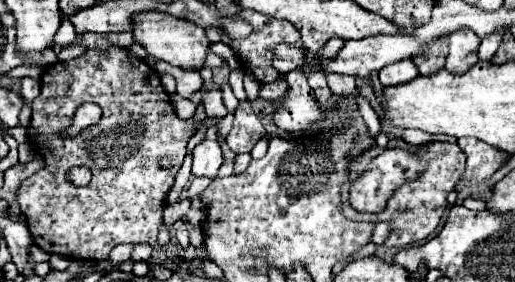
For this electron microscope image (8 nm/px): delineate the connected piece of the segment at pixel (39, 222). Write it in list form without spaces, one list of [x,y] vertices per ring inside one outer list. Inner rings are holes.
[[[88,32],[88,34],[82,34],[80,36],[80,44],[86,46],[86,52],[74,60],[68,60],[68,62],[56,62],[52,66],[46,66],[42,76],[40,76],[40,84],[42,84],[42,90],[40,90],[40,96],[36,100],[32,100],[32,120],[30,120],[30,126],[28,126],[28,138],[30,138],[30,146],[34,150],[34,154],[42,156],[46,160],[46,168],[38,170],[36,174],[32,174],[30,178],[26,178],[18,190],[18,202],[20,202],[20,210],[22,214],[26,216],[26,224],[30,228],[30,234],[34,236],[34,244],[38,244],[44,252],[48,254],[60,254],[60,256],[68,256],[68,258],[74,258],[74,260],[92,260],[92,262],[98,262],[98,260],[106,260],[112,252],[112,248],[116,244],[138,244],[138,242],[148,242],[150,246],[156,244],[156,236],[158,236],[158,224],[162,222],[162,208],[166,204],[166,194],[168,190],[172,188],[174,184],[174,176],[178,172],[178,168],[182,166],[184,162],[184,156],[186,156],[186,144],[190,140],[190,136],[194,134],[194,126],[196,126],[196,120],[190,118],[190,120],[182,120],[174,106],[172,106],[172,100],[170,96],[166,94],[162,82],[160,82],[160,76],[144,62],[144,60],[138,60],[130,50],[126,48],[120,48],[120,46],[114,46],[110,44],[108,40],[108,34],[94,34],[94,32]],[[84,102],[94,102],[102,108],[102,118],[98,124],[94,126],[88,126],[84,128],[76,138],[58,138],[56,132],[60,128],[64,128],[66,124],[70,124],[70,118],[72,114],[76,112],[76,108]],[[162,160],[170,160],[172,166],[170,168],[162,168],[160,162]],[[74,166],[86,166],[90,168],[92,172],[92,180],[88,186],[74,186],[70,180],[68,180],[68,170],[74,168]]]

